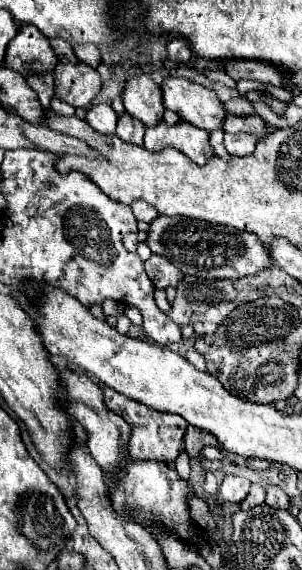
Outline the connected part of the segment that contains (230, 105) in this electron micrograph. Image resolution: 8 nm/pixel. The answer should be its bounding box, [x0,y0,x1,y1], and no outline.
[224,96,254,116]

